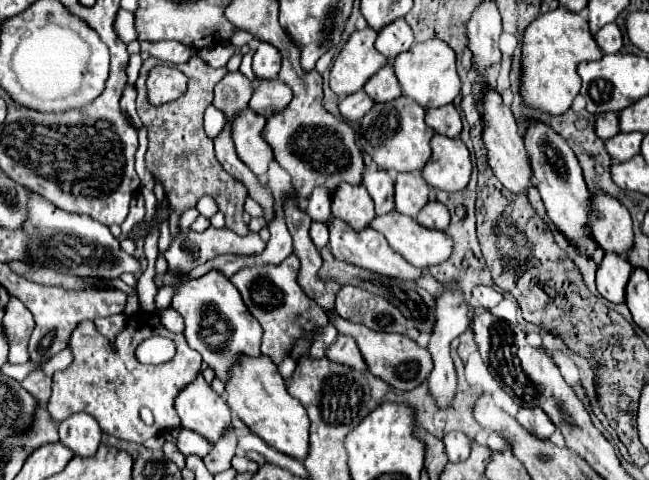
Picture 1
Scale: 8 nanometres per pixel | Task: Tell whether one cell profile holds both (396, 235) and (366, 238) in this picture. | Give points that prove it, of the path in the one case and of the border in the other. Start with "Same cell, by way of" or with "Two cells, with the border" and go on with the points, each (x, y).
Two cells, with the border (370, 226), (379, 231), (379, 233), (382, 233), (389, 242), (389, 245), (411, 265), (423, 271)

